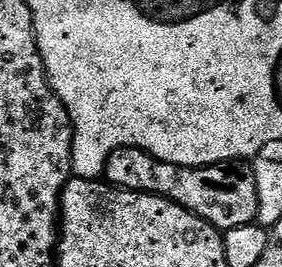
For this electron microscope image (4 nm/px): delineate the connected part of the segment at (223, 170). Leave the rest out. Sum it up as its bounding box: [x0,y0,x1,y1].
[103,148,258,233]

